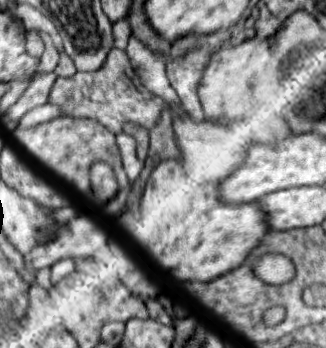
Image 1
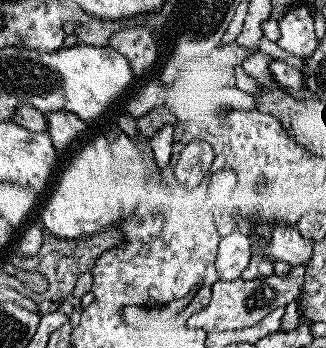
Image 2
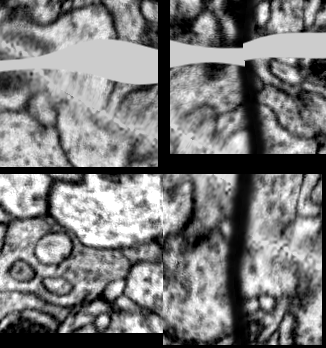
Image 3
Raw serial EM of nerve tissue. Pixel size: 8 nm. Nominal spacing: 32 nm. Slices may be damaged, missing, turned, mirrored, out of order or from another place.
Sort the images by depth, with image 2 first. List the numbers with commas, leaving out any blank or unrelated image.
2, 3, 1

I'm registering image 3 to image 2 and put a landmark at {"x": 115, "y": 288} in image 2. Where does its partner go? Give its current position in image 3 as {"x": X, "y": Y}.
{"x": 146, "y": 298}

